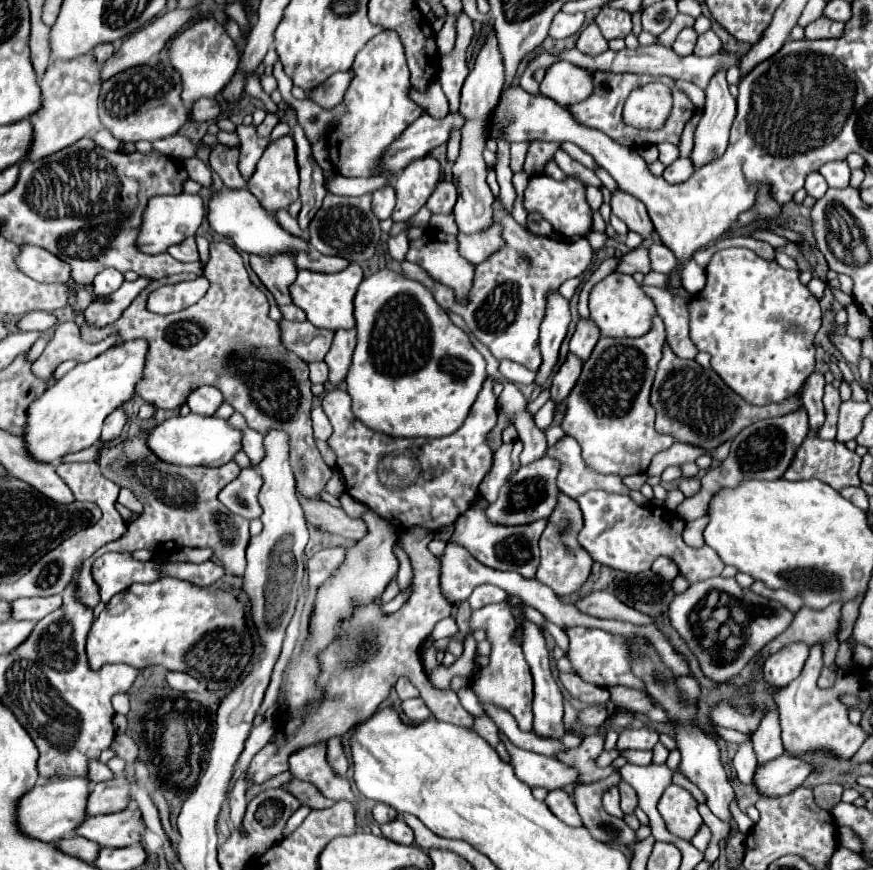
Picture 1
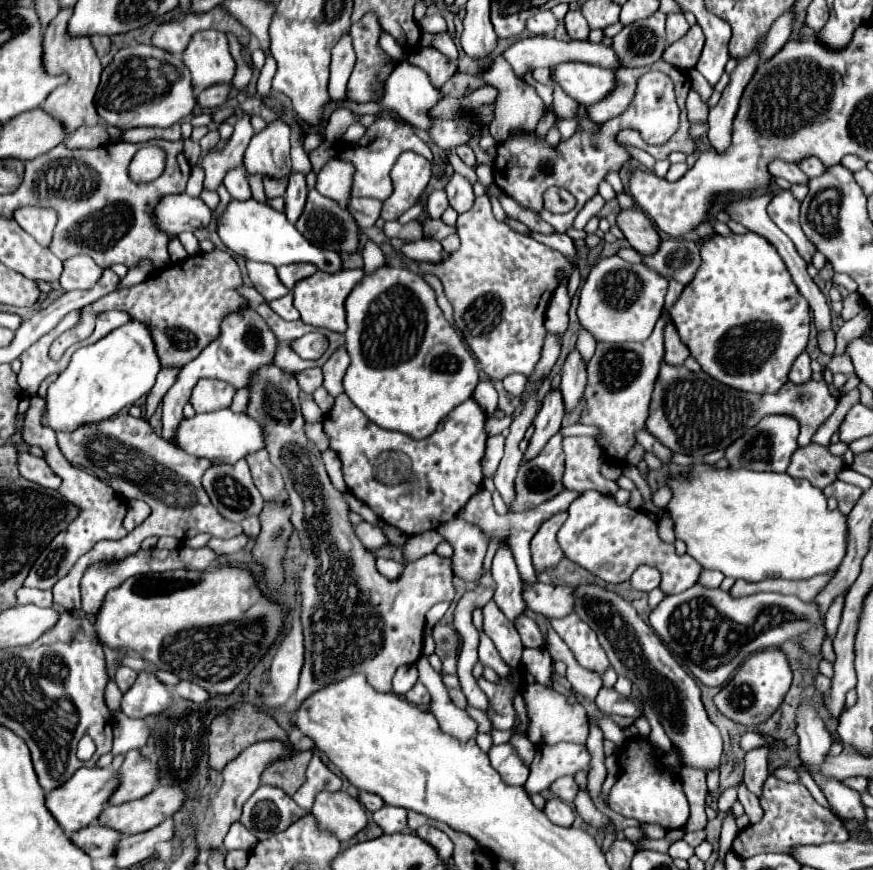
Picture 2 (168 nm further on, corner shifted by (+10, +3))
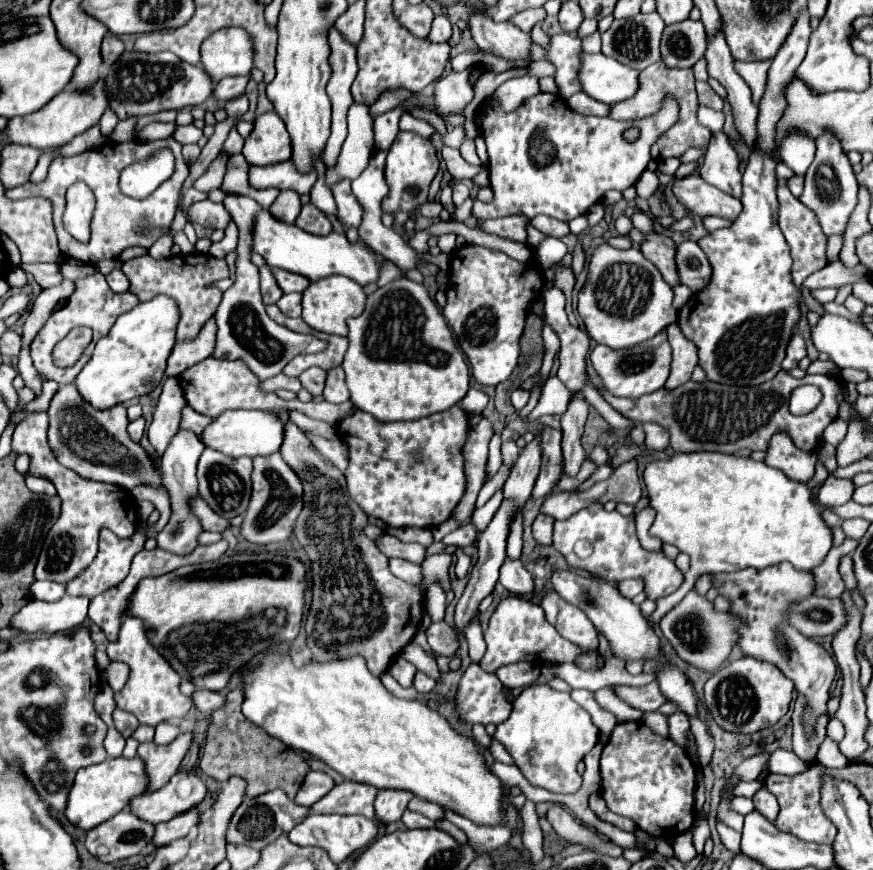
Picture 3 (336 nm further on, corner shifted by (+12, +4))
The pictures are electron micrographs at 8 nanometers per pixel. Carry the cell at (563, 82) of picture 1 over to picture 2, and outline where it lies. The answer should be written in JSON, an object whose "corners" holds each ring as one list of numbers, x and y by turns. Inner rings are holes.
{"corners":[[561,63,553,79,563,87,563,91,583,105,593,105,611,95,617,85,615,69,601,67,593,63]]}

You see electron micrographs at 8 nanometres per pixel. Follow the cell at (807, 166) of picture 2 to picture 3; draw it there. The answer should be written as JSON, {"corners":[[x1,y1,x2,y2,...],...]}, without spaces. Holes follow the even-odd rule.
{"corners":[[791,134,785,138,785,142,779,148,781,160,799,176,803,176,807,172,807,168,813,162,815,156,815,140,799,136,799,134]]}

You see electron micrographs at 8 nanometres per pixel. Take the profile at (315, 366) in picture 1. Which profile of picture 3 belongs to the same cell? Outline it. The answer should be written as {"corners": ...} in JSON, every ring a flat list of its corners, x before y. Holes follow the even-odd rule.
{"corners":[[309,368,309,370,305,370,305,372,299,376,299,380,301,380,303,388,305,388,309,394,315,396,315,394,321,394,321,392,323,392,325,376,327,376,325,370,321,370,321,368]]}

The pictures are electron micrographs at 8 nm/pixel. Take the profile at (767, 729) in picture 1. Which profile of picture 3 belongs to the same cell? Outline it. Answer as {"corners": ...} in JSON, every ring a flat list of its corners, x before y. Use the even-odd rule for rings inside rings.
{"corners":[[765,788,757,790,755,796,753,796,753,804,755,808,767,818,767,820,775,820,777,818,777,812,779,812,779,804,777,804,777,798,773,794,769,794]]}

